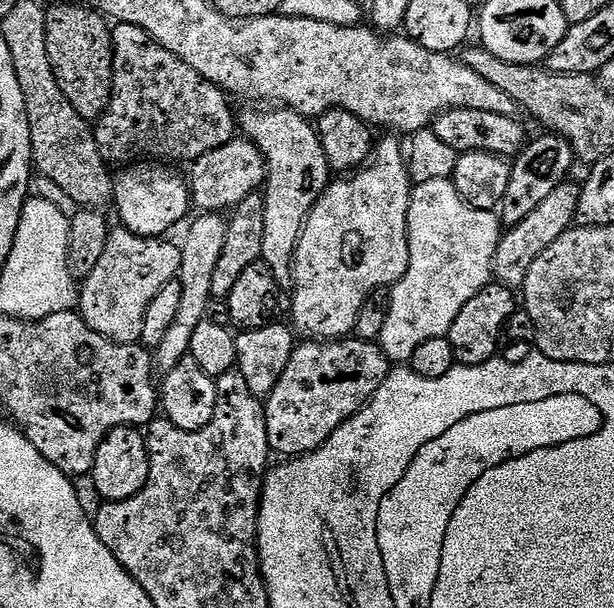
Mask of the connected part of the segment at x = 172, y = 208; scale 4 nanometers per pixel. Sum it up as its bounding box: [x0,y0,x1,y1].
[111,162,190,238]

